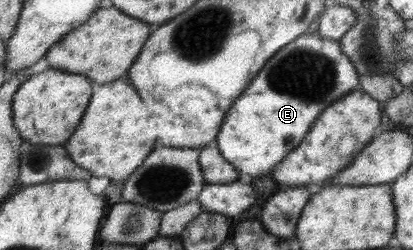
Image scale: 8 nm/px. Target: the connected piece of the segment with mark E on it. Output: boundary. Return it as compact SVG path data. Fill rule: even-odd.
M306 33L279 50L268 66L256 76L240 102L228 112L228 122L220 132L220 150L244 178L270 174L306 138L316 118L361 84L359 71L340 41ZM278 76L278 86L276 86Z

